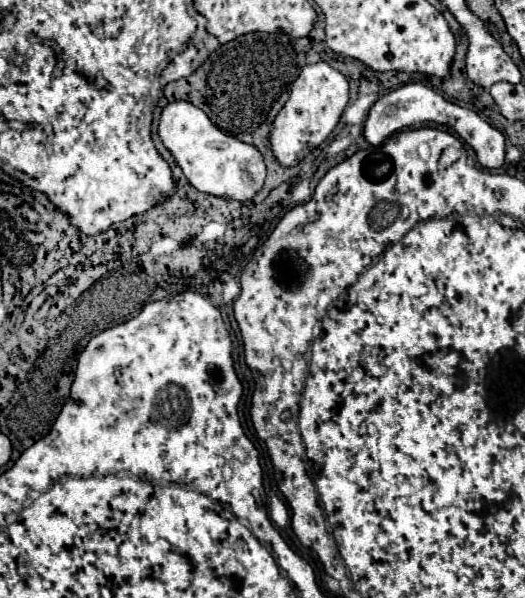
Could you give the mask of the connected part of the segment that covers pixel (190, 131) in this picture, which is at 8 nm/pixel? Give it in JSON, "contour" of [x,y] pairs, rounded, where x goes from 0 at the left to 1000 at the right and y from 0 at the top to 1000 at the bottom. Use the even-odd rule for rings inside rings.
{"contour":[[[364,171],[322,174],[307,187],[303,201],[303,231],[314,247],[333,261],[352,298],[387,324],[413,331],[432,331],[448,338],[482,334],[482,328],[501,314],[505,304],[505,271],[486,244],[474,244],[417,214],[410,214],[398,194]],[[341,181],[341,191],[330,191]]]}

